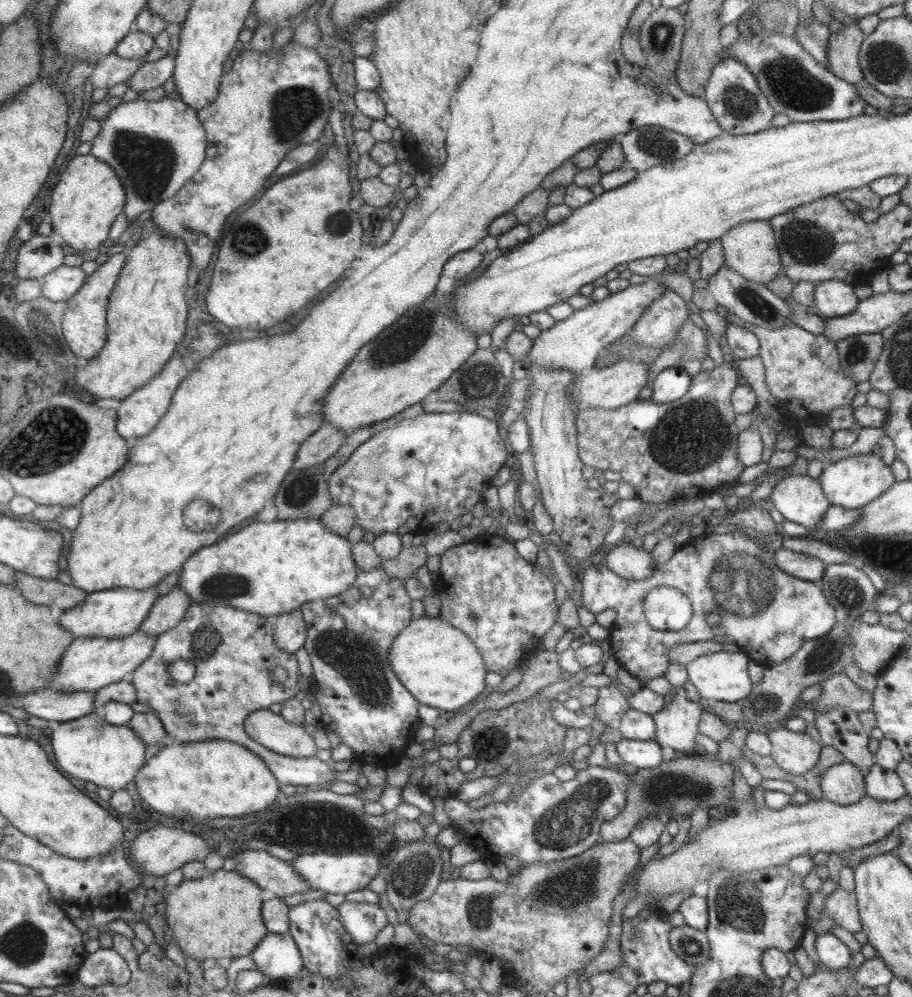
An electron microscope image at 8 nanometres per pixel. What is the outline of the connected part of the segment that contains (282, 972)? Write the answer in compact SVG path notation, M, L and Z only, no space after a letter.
M288 932L280 935L268 933L249 956L255 970L261 972L266 981L290 981L304 970L301 954Z

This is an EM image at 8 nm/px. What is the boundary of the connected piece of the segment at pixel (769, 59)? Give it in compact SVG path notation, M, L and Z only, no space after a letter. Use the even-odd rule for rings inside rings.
M762 29L749 41L737 36L726 50L724 57L733 58L749 69L757 81L757 89L768 100L774 114L785 114L793 122L811 122L845 120L863 113L865 102L855 92L854 86L825 70L794 38Z

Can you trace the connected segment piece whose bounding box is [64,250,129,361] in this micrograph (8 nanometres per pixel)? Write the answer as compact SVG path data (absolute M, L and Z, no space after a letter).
M113 251L102 258L99 270L87 279L85 286L68 301L68 309L64 316L64 333L73 352L80 358L90 361L99 355L108 343L108 310L110 296L113 294L117 281L128 263L129 253Z

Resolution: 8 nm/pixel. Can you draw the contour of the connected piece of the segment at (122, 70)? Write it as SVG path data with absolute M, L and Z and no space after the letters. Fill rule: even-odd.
M112 51L105 59L102 59L97 68L92 72L90 80L93 88L113 88L121 82L127 82L133 74L145 66L145 60L121 58L116 51Z

